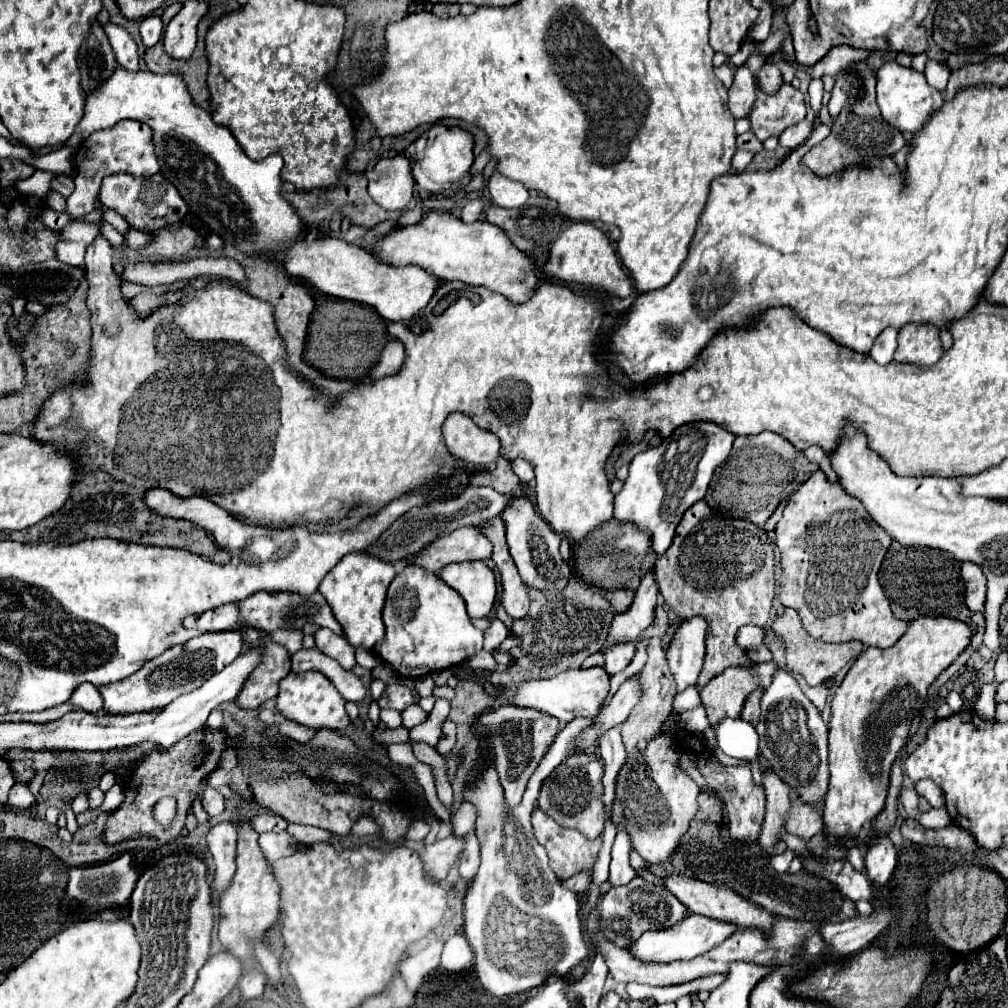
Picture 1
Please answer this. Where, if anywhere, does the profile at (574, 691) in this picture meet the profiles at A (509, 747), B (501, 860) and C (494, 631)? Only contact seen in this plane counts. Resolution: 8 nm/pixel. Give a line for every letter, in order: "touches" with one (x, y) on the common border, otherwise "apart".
A: touches (538, 710)
B: touches (576, 719)
C: apart

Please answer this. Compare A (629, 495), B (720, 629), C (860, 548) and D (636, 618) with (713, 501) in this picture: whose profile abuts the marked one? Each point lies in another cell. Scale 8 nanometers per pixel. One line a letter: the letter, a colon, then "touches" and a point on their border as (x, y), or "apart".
A: touches (717, 466)
B: touches (729, 515)
C: touches (804, 481)
D: apart

